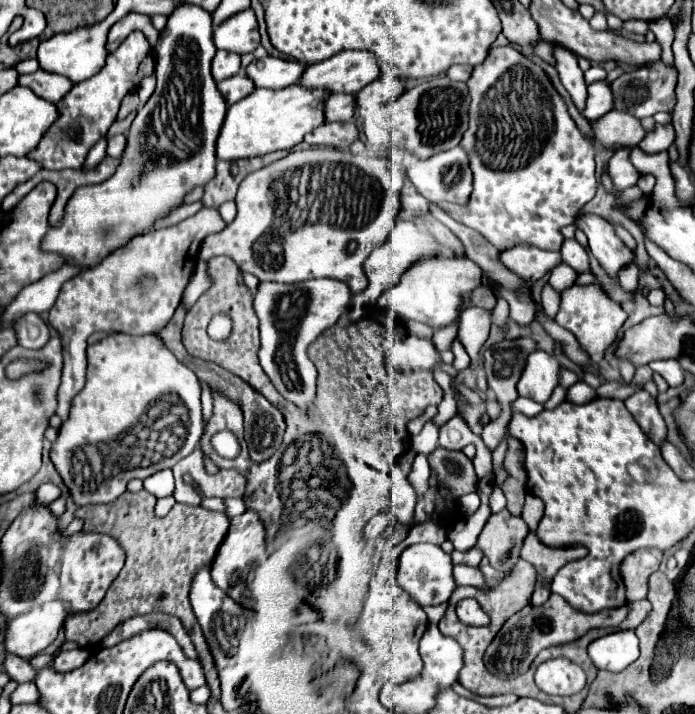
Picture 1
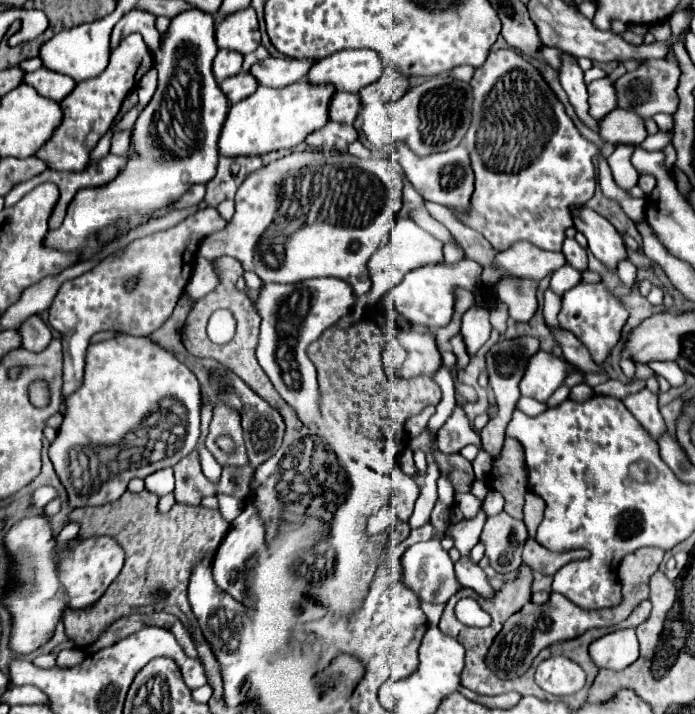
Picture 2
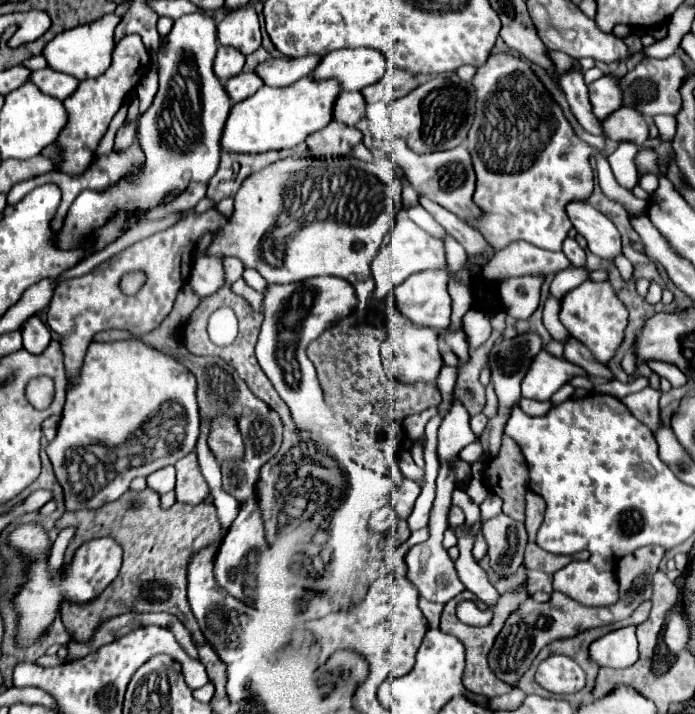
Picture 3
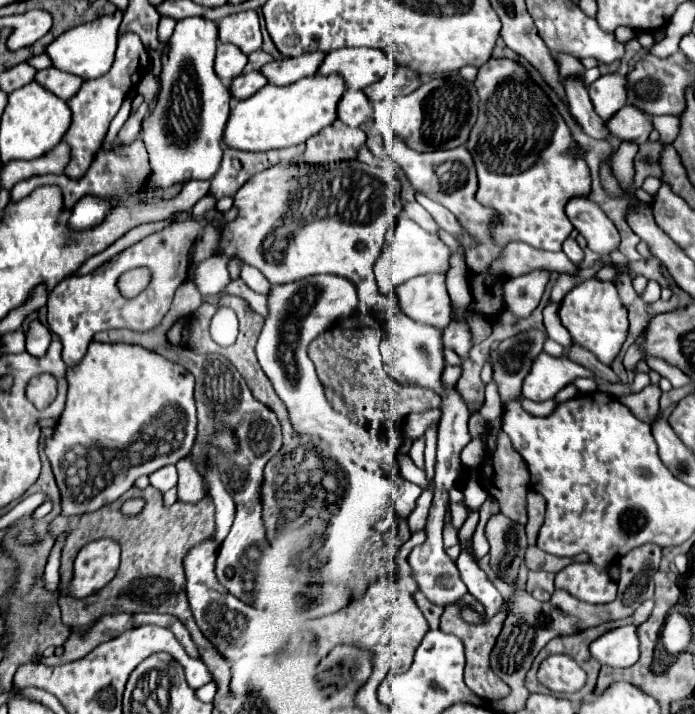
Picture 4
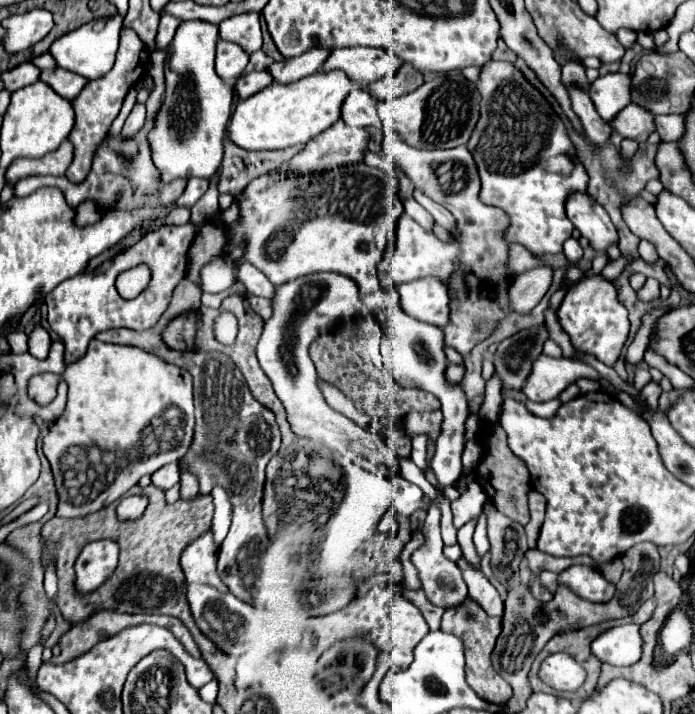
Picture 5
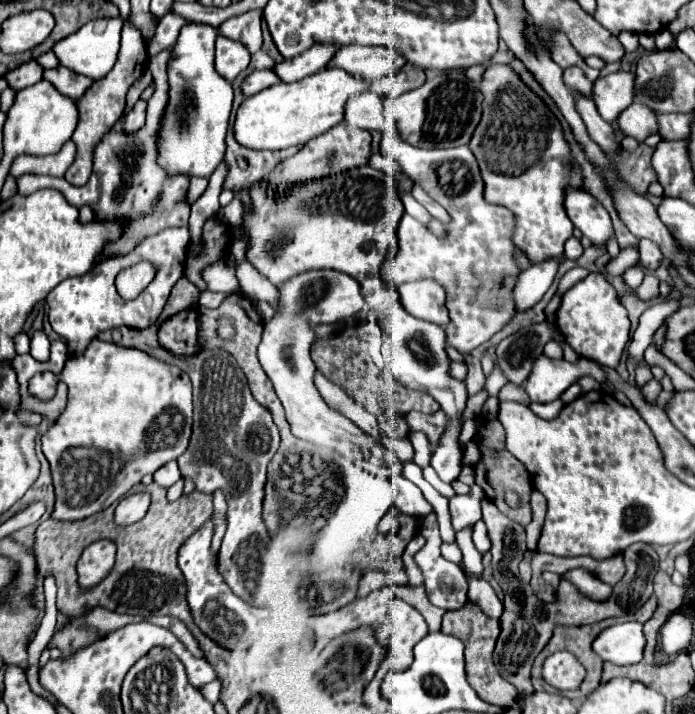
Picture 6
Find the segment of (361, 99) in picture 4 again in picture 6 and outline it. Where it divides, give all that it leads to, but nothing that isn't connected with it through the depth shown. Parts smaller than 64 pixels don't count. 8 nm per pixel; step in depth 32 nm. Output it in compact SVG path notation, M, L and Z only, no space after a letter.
M374 92L354 94L346 102L344 122L364 130L386 130L388 124L382 116L382 98Z

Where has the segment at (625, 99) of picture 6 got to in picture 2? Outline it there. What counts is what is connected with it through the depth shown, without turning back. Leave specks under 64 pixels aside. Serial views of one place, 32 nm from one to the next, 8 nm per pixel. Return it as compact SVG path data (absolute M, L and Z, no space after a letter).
M608 78L596 80L592 84L588 84L588 114L594 120L602 120L602 116L606 116L608 112L612 112L616 108L616 90L612 88L612 82Z

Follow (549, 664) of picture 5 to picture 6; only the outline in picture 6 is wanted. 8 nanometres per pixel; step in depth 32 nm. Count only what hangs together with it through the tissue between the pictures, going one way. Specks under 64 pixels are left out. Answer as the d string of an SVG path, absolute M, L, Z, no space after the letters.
M556 652L542 666L542 678L556 690L576 690L584 676L584 666L570 652Z

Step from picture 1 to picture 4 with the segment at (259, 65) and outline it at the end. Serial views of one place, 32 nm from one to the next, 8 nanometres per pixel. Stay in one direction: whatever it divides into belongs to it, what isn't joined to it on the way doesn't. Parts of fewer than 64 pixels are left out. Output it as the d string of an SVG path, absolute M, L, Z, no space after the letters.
M308 52L308 56L298 56L296 60L292 60L292 58L272 60L272 62L264 64L260 68L260 72L266 76L268 84L288 86L304 76L316 74L322 60L324 60L324 56L320 56L320 52Z

